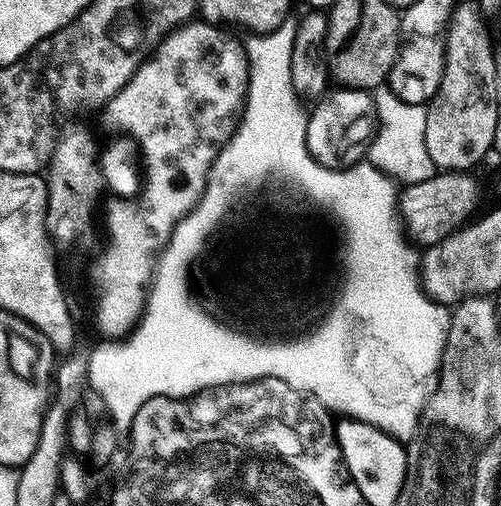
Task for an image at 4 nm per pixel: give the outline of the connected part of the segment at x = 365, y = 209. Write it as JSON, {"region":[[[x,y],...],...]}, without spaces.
{"region":[[[284,21],[275,31],[270,31],[267,34],[252,34],[251,40],[245,43],[245,54],[247,56],[247,92],[245,94],[245,102],[242,104],[241,114],[237,119],[237,126],[231,134],[230,139],[224,143],[222,149],[219,150],[219,156],[215,158],[215,164],[211,167],[211,172],[207,174],[207,183],[204,185],[203,195],[195,202],[195,206],[190,212],[173,229],[166,245],[157,256],[154,274],[149,282],[149,290],[147,292],[147,300],[142,314],[139,316],[139,322],[134,324],[133,330],[130,332],[131,340],[128,343],[119,343],[115,341],[103,341],[100,347],[95,347],[91,351],[91,355],[86,356],[86,373],[87,381],[90,390],[96,391],[99,394],[101,402],[107,406],[110,422],[115,424],[115,428],[120,433],[130,432],[131,422],[137,413],[137,409],[141,409],[141,405],[145,405],[145,401],[149,401],[153,397],[164,396],[166,399],[186,399],[189,395],[196,395],[199,391],[204,391],[210,387],[225,387],[229,383],[253,383],[265,379],[280,379],[285,381],[285,385],[289,385],[293,389],[302,391],[303,394],[316,399],[318,403],[322,403],[328,412],[340,411],[340,416],[348,419],[360,419],[362,423],[373,425],[377,429],[381,429],[387,435],[393,436],[394,439],[406,441],[415,436],[415,430],[419,424],[419,412],[423,410],[423,406],[427,404],[427,396],[433,390],[433,355],[431,359],[431,343],[438,344],[441,339],[441,325],[446,325],[451,321],[451,311],[442,303],[435,302],[423,288],[421,282],[421,255],[417,250],[416,244],[409,238],[405,230],[403,216],[399,211],[399,202],[401,191],[397,186],[396,180],[385,174],[381,169],[377,169],[372,163],[360,161],[352,163],[350,167],[326,167],[318,163],[315,158],[309,153],[307,148],[307,117],[308,112],[305,110],[304,104],[301,102],[298,95],[295,94],[293,85],[291,84],[291,74],[289,73],[289,61],[293,53],[293,37],[295,36],[295,23]]]}

